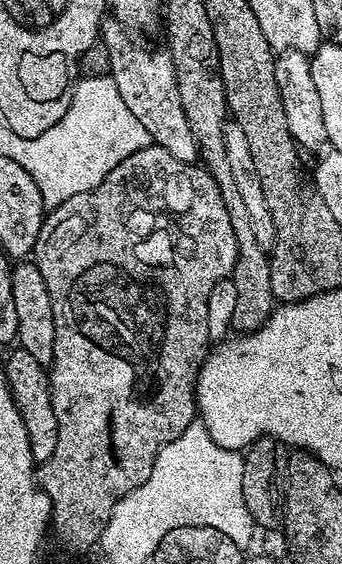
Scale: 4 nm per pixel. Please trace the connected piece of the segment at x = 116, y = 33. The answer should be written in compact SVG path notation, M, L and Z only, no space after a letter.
M109 16L101 23L100 41L104 42L111 56L108 77L113 79L119 96L135 115L135 120L147 128L152 145L167 148L175 160L196 163L199 155L197 141L187 124L183 104L179 100L177 77L173 71L173 60L164 49L149 51L145 46L133 43L132 33L127 32L116 18Z

